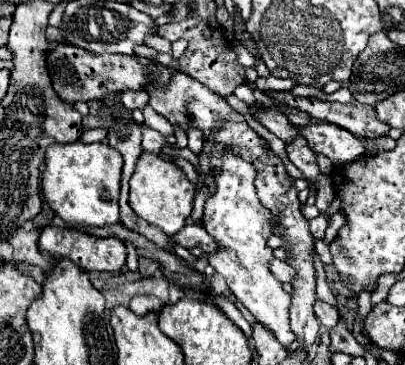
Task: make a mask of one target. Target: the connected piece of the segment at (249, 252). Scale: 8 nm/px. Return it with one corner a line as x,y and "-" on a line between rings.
230,151
224,153
224,165
220,173
214,175
218,185
216,195
206,201
202,215
204,229
220,245
220,251
216,251
216,255
210,255
210,265
226,279
230,291
238,297
238,301
244,303
244,307
256,317
256,321
264,325
280,341
282,347
288,349
296,341
288,319
292,297
282,289
282,283
276,281
276,277
268,271
268,263
274,259
274,255
272,249
266,245
266,239
272,235
276,223
272,215
268,217
268,213
258,201
254,175
256,171
252,163
246,163

